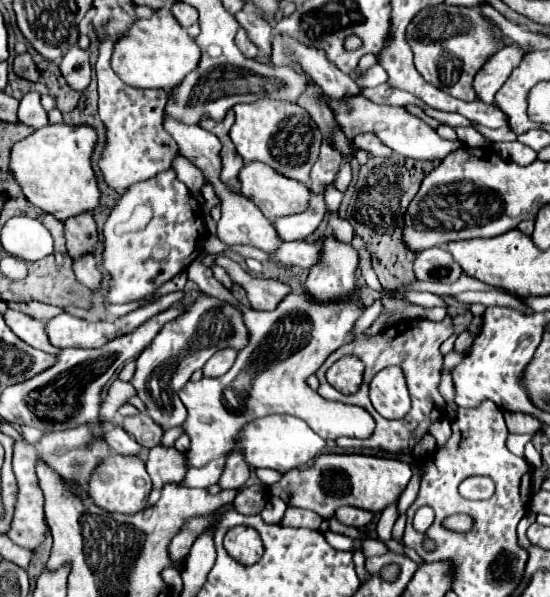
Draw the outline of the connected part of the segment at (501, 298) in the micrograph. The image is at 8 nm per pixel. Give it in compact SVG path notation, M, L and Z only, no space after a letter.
M463 292L455 298L461 302L467 302L467 304L479 302L483 306L509 306L509 308L517 308L525 314L531 314L531 310L527 306L523 306L517 298L513 298L511 294L505 294L505 292Z

